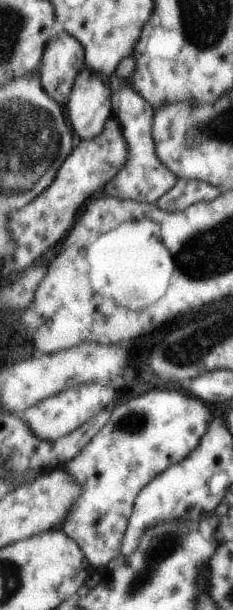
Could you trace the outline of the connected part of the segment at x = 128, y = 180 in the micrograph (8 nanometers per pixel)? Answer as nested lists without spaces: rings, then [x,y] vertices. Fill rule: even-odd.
[[[111,78],[113,114],[119,120],[124,136],[129,144],[129,161],[126,166],[115,176],[112,183],[105,189],[109,197],[120,200],[138,201],[156,205],[167,192],[170,192],[178,178],[160,159],[156,152],[156,143],[153,135],[153,120],[155,110],[146,102],[131,85],[127,79]]]

